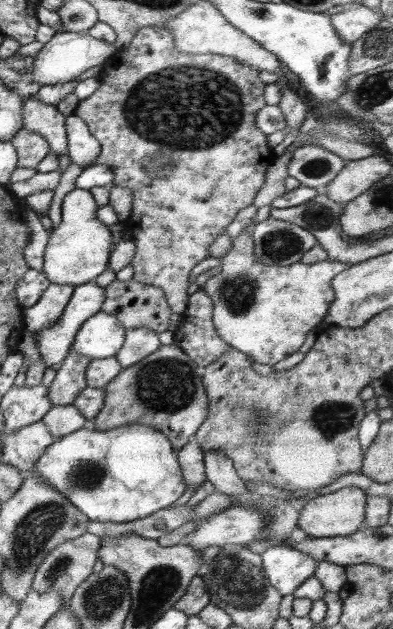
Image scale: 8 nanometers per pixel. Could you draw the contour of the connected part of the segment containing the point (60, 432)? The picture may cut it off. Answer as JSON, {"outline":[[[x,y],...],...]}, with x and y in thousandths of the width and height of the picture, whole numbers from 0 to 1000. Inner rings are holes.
{"outline":[[[186,642],[160,645],[132,645],[107,669],[120,684],[137,696],[181,690],[193,684],[211,680],[216,663],[196,652]]]}

